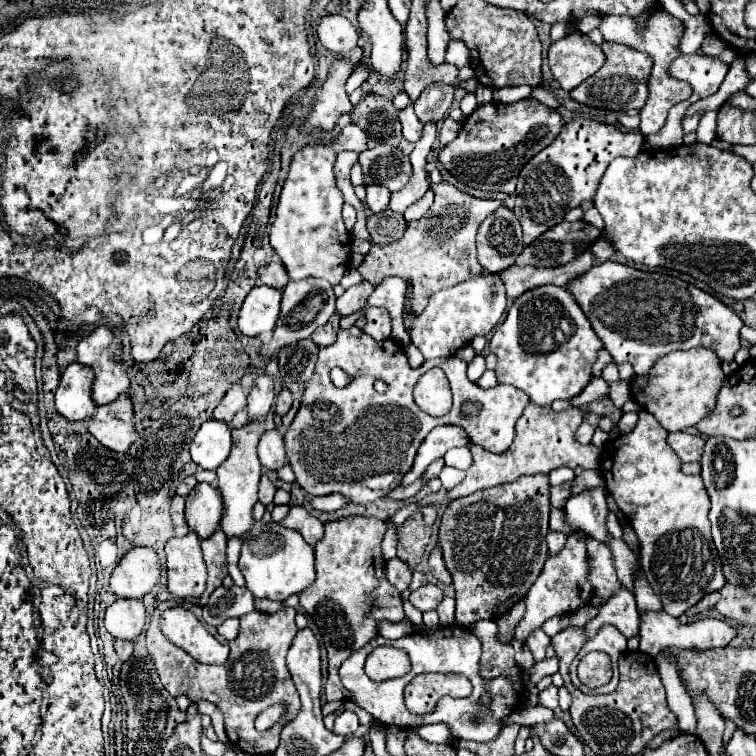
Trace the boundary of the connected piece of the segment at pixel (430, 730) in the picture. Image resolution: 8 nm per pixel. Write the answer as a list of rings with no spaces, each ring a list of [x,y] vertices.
[[[428,725],[428,727],[420,727],[420,729],[414,729],[422,739],[426,741],[434,741],[434,743],[450,743],[454,737],[450,735],[450,727],[448,725]]]

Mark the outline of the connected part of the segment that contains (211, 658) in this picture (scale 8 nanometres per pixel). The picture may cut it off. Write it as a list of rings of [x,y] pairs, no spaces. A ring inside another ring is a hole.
[[[166,609],[160,617],[160,629],[170,643],[184,649],[198,663],[220,665],[228,659],[228,645],[222,645],[218,639],[214,639],[188,609]]]

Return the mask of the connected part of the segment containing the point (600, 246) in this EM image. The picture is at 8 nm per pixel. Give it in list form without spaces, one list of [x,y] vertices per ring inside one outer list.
[[[596,243],[594,247],[590,247],[590,251],[592,251],[592,255],[602,263],[602,261],[608,261],[612,255],[614,255],[614,251],[610,251],[610,247],[606,247],[606,243]]]

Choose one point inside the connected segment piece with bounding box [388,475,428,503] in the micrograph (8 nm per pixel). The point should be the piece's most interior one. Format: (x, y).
(402, 493)

